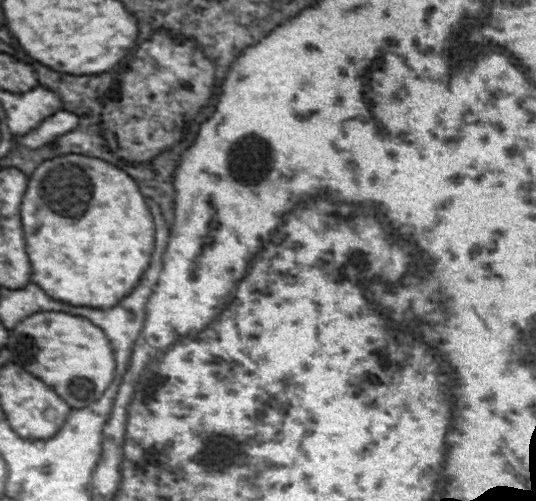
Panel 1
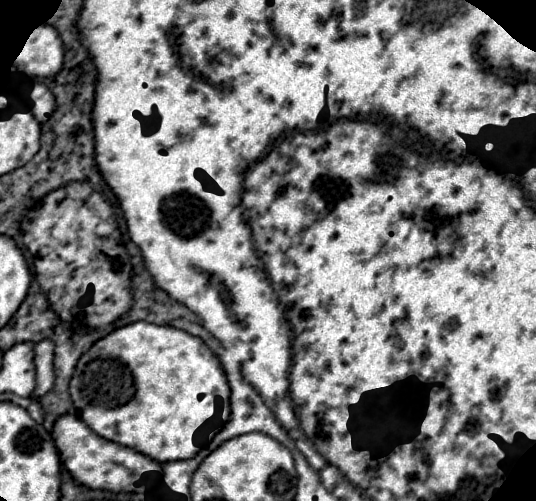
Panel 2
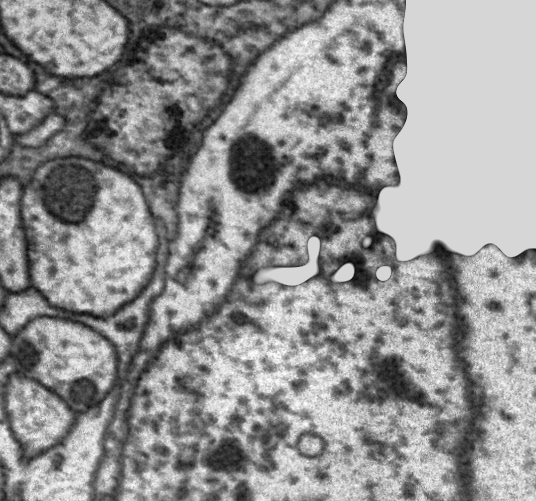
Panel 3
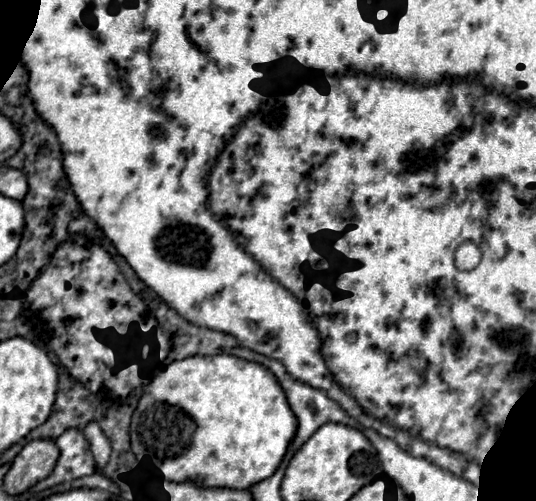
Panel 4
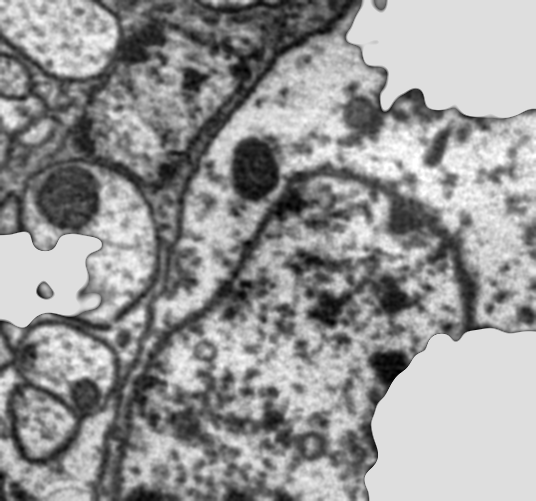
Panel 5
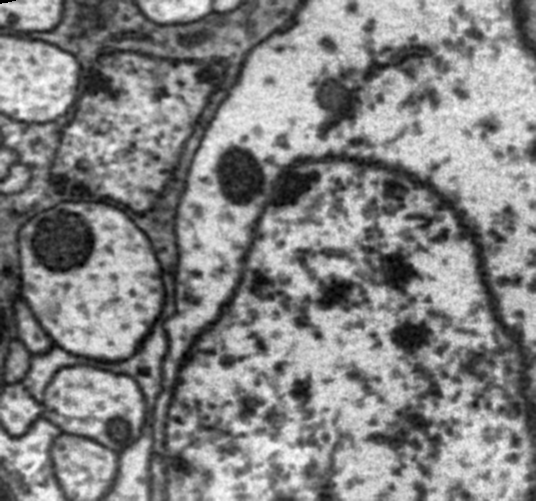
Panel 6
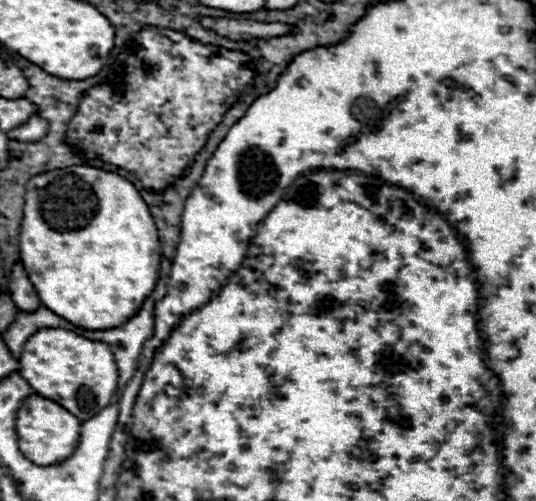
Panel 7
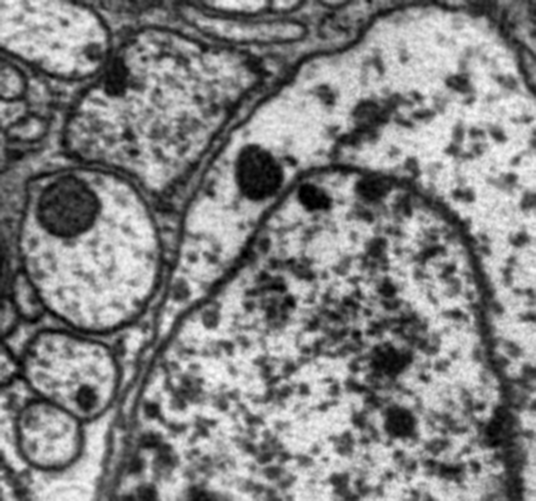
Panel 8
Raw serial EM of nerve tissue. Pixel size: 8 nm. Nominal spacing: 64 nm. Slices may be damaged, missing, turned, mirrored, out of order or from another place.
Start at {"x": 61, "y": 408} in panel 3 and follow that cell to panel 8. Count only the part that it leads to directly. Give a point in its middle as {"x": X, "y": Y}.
{"x": 48, "y": 437}

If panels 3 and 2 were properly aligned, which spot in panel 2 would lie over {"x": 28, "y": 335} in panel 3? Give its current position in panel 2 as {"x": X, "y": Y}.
{"x": 203, "y": 497}

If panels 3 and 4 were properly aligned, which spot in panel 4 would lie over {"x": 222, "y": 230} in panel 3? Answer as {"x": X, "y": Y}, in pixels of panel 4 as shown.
{"x": 237, "y": 290}

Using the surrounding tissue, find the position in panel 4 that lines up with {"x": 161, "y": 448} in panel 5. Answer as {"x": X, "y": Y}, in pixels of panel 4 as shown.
{"x": 434, "y": 402}

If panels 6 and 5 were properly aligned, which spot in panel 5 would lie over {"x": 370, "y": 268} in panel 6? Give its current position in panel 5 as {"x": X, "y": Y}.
{"x": 365, "y": 288}

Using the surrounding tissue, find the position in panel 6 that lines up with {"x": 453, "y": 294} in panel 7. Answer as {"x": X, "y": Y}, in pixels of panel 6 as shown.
{"x": 458, "y": 256}

